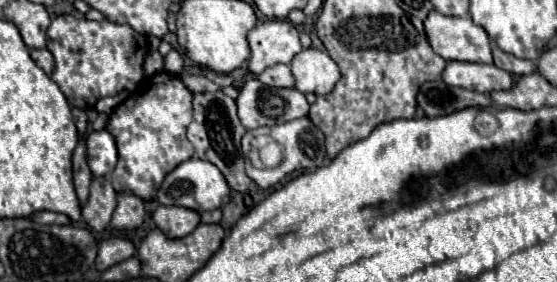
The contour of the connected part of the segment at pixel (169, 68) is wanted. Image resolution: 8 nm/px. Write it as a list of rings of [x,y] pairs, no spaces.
[[[172,50],[172,52],[164,58],[164,66],[166,66],[166,72],[170,72],[170,74],[180,74],[180,70],[182,70],[182,66],[184,66],[182,56],[180,56],[176,50]]]

